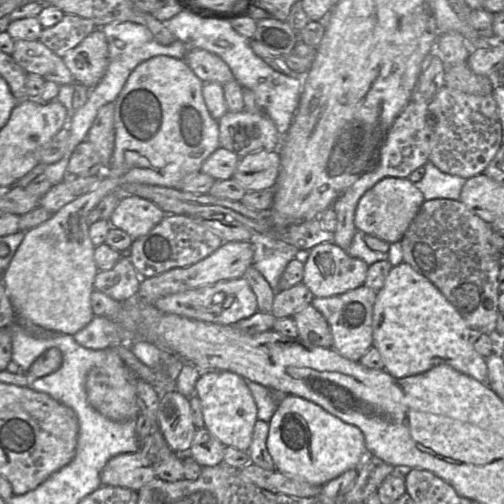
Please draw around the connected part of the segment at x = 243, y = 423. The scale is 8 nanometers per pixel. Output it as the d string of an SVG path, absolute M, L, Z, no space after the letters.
M230 371L203 372L196 383L195 394L201 401L204 427L225 447L248 452L258 420L258 409L247 381Z

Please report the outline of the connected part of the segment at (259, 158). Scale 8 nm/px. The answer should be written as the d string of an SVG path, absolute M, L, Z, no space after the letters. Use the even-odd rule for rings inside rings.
M258 150L240 158L233 179L246 190L273 190L280 172L278 150Z

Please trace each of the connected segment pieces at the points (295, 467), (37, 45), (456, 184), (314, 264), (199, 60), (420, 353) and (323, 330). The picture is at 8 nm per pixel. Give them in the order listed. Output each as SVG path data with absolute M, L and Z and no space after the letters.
M286 395L269 422L267 449L275 468L313 485L323 486L364 462L367 447L360 428L332 415L316 403Z
M14 40L11 57L27 74L37 74L45 81L51 81L58 85L76 83L62 58L38 40Z
M432 162L424 165L422 179L414 185L422 192L425 200L453 199L460 200L460 193L466 179L442 172Z
M332 241L320 243L309 250L302 283L316 298L337 296L364 285L368 268L369 265L365 261L350 256Z
M190 49L184 61L203 82L215 82L221 85L234 79L228 65L216 54L203 49Z
M404 261L396 266L393 266L385 280L384 286L377 292L376 301L373 310L373 346L376 347L385 363L385 370L396 378L403 378L416 374L424 373L439 364L448 364L456 370L471 376L472 378L486 383L488 377L488 368L486 358L480 355L470 342L472 328L466 323L458 310L446 299L441 291L426 277L416 272L409 264Z
M311 304L292 318L298 329L298 339L313 346L333 347L333 335L326 318Z

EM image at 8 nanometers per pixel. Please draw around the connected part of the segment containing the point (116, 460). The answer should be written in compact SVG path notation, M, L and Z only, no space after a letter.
M140 452L112 457L100 474L103 486L123 487L137 492L155 477L153 461Z

